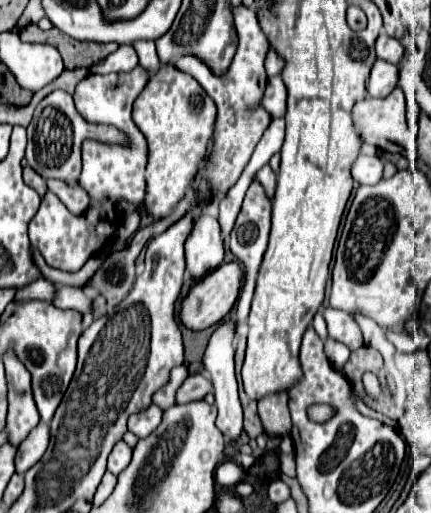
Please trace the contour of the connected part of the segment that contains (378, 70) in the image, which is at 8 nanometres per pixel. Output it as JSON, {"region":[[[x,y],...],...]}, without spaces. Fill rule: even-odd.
{"region":[[[375,61],[367,77],[367,95],[369,97],[387,97],[397,87],[399,67],[387,61]]]}

